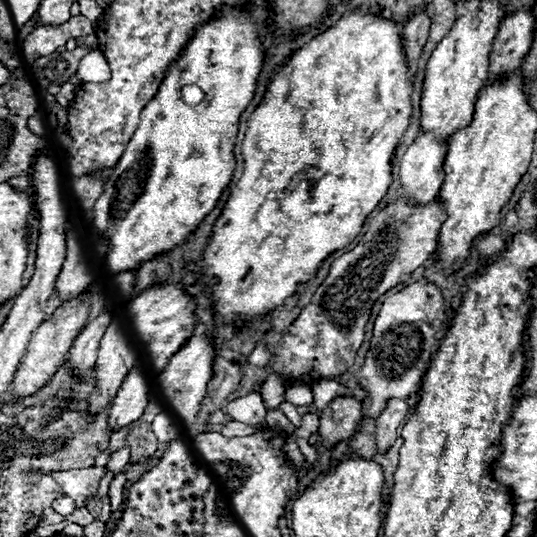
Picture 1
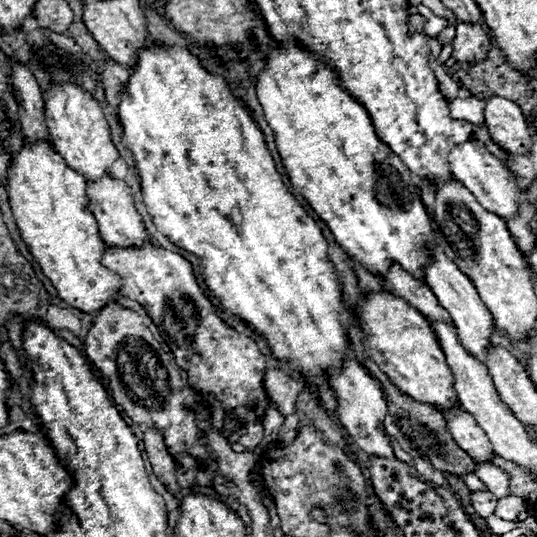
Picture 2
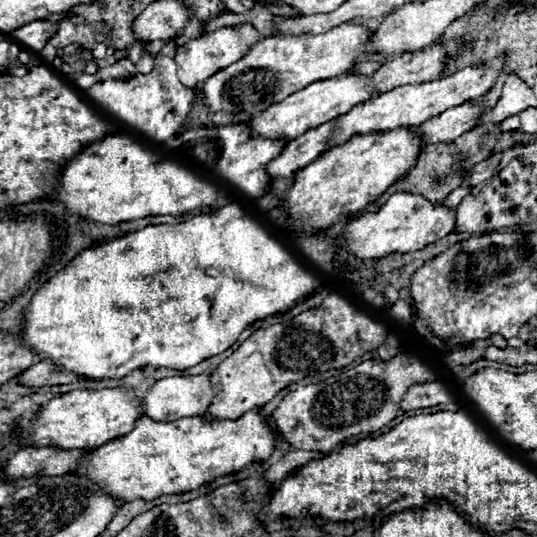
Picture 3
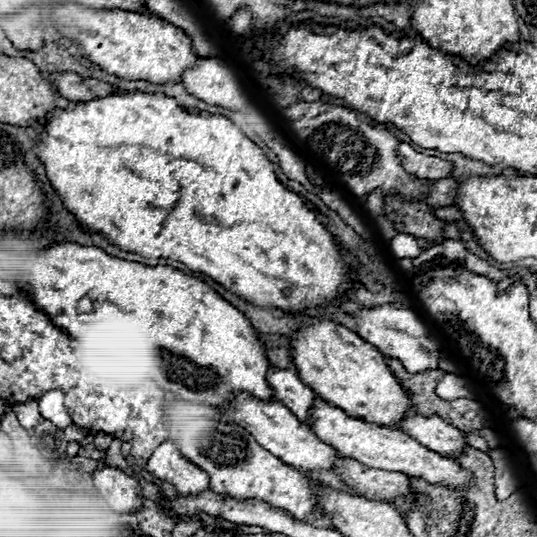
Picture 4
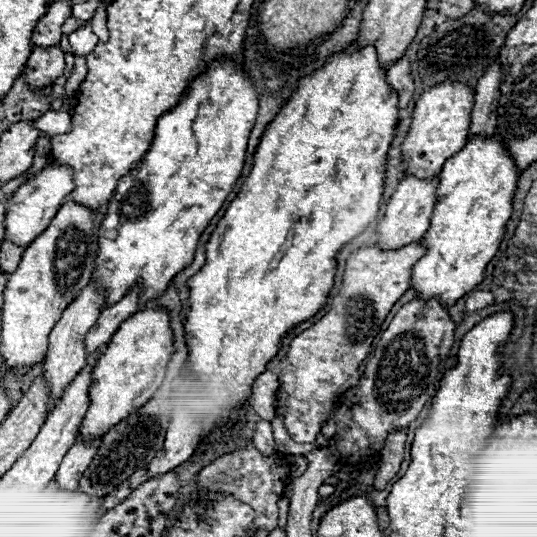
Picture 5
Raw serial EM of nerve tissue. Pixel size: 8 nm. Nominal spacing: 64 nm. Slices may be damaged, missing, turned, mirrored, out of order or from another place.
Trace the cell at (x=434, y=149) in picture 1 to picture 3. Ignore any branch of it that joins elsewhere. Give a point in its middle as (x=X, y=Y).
(x=177, y=397)

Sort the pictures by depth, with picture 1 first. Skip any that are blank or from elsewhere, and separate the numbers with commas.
1, 4, 3, 2, 5

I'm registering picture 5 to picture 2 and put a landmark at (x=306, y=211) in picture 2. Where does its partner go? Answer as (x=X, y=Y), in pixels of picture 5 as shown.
(x=225, y=215)

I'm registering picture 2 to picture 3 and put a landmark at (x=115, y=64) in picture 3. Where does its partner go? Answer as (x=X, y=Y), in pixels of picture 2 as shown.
(x=449, y=83)

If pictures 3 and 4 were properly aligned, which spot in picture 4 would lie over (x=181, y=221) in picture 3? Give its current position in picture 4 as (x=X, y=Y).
(x=174, y=263)

